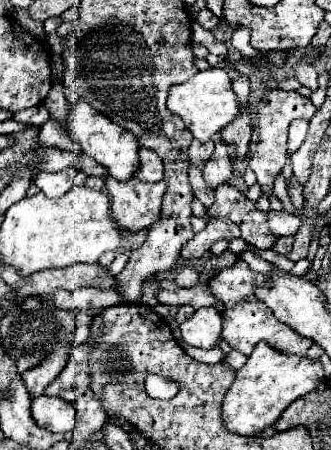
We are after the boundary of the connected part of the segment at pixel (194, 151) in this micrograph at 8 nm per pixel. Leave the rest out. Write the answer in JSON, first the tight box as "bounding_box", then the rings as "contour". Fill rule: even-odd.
{"bounding_box":[189,141,215,167],"contour":[[[193,141],[191,147],[189,147],[189,161],[197,167],[203,167],[203,163],[213,155],[213,149],[215,149],[215,143],[213,141],[207,141],[207,143],[201,143],[201,141]]]}

